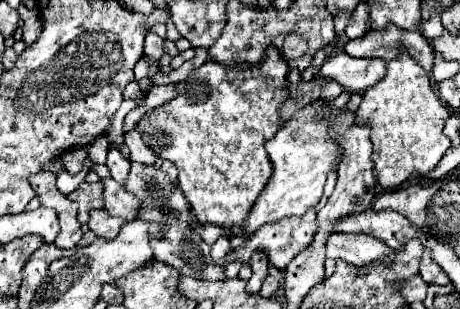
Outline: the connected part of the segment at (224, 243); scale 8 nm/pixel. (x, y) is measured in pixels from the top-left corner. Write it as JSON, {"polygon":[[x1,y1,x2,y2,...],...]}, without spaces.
{"polygon":[[226,236,218,238,214,244,212,244,212,258,216,264,226,264,226,254,232,252,232,246,230,246,230,240]]}

